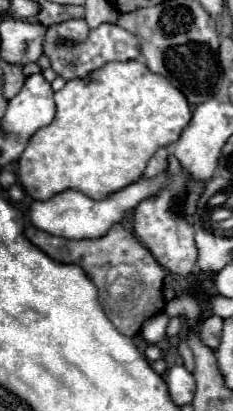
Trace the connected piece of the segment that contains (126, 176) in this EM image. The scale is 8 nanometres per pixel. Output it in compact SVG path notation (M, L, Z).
M133 59L133 61L127 61L127 63L109 63L109 65L105 65L105 67L97 69L97 71L93 71L93 73L87 75L85 79L71 79L71 81L67 81L67 85L65 85L61 91L55 93L55 103L57 103L55 119L51 121L51 125L39 129L39 131L31 137L31 141L27 143L23 155L19 157L19 171L17 171L19 183L23 185L23 189L25 189L33 199L49 199L49 197L53 197L53 195L57 195L57 193L61 193L61 191L67 191L67 189L81 191L81 193L85 193L85 195L91 197L91 199L105 199L107 195L111 195L111 193L115 193L115 191L121 191L123 187L127 187L127 185L131 185L131 183L135 183L135 181L139 181L141 175L143 175L143 171L145 171L147 161L151 159L151 155L155 155L155 151L157 151L159 147L167 147L167 145L171 145L173 141L177 141L177 137L181 135L183 127L191 121L191 107L189 107L185 95L183 95L177 87L173 87L163 75L151 73L151 71L147 69L147 65L145 65L143 61L139 61L139 59Z

